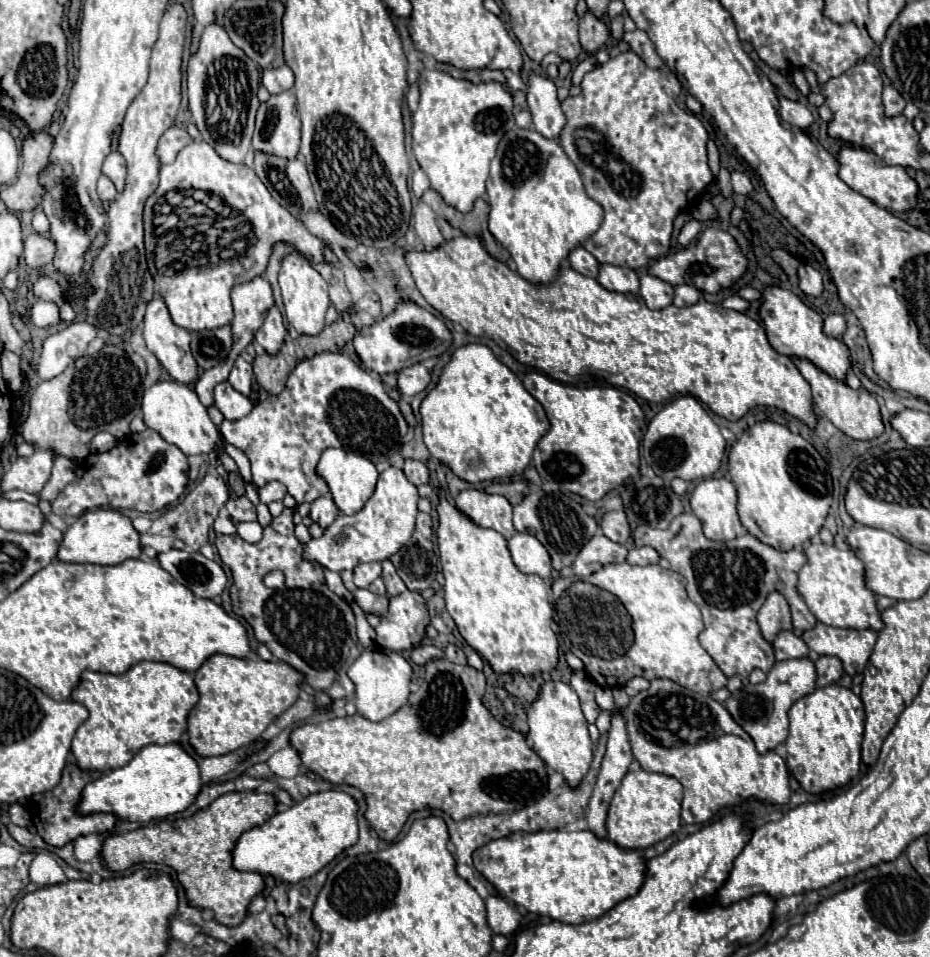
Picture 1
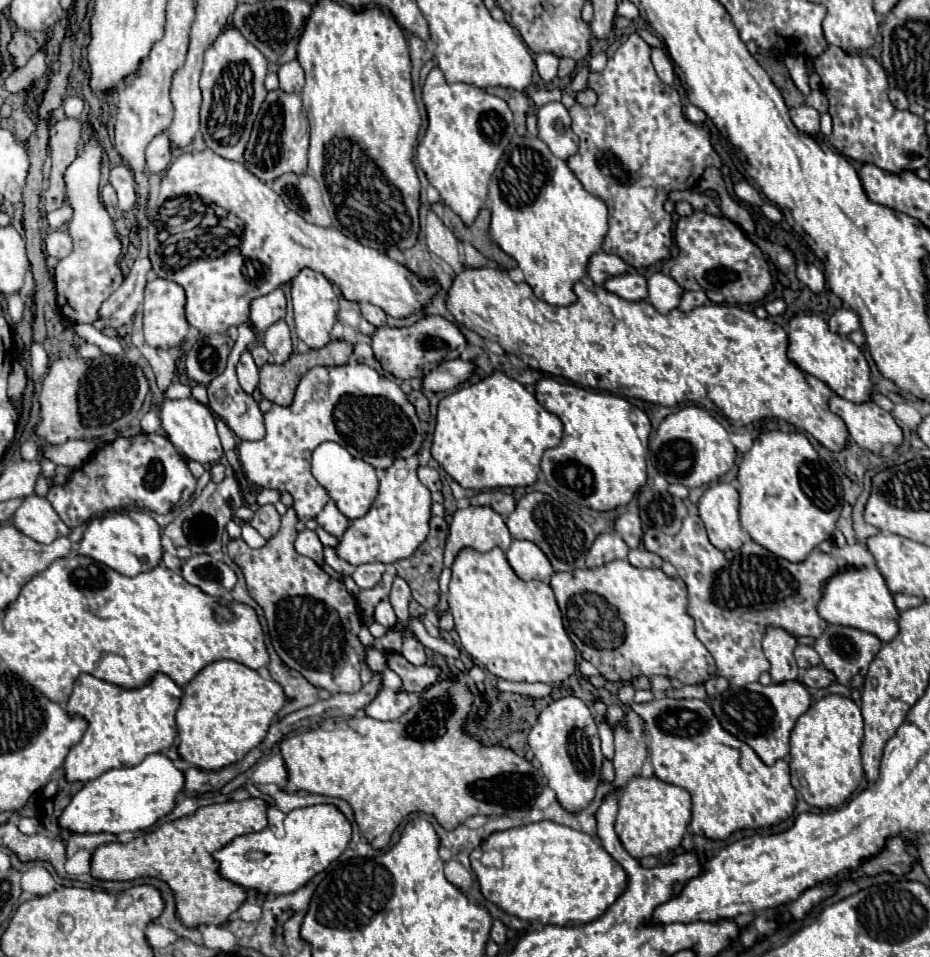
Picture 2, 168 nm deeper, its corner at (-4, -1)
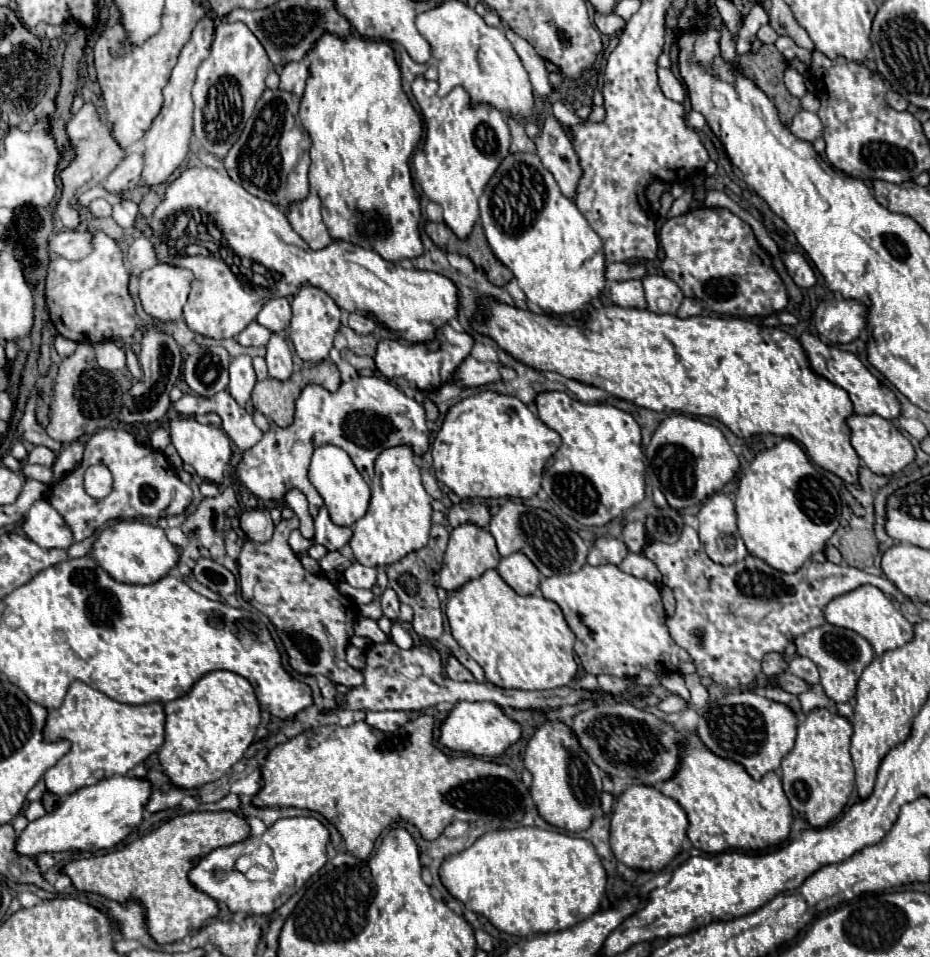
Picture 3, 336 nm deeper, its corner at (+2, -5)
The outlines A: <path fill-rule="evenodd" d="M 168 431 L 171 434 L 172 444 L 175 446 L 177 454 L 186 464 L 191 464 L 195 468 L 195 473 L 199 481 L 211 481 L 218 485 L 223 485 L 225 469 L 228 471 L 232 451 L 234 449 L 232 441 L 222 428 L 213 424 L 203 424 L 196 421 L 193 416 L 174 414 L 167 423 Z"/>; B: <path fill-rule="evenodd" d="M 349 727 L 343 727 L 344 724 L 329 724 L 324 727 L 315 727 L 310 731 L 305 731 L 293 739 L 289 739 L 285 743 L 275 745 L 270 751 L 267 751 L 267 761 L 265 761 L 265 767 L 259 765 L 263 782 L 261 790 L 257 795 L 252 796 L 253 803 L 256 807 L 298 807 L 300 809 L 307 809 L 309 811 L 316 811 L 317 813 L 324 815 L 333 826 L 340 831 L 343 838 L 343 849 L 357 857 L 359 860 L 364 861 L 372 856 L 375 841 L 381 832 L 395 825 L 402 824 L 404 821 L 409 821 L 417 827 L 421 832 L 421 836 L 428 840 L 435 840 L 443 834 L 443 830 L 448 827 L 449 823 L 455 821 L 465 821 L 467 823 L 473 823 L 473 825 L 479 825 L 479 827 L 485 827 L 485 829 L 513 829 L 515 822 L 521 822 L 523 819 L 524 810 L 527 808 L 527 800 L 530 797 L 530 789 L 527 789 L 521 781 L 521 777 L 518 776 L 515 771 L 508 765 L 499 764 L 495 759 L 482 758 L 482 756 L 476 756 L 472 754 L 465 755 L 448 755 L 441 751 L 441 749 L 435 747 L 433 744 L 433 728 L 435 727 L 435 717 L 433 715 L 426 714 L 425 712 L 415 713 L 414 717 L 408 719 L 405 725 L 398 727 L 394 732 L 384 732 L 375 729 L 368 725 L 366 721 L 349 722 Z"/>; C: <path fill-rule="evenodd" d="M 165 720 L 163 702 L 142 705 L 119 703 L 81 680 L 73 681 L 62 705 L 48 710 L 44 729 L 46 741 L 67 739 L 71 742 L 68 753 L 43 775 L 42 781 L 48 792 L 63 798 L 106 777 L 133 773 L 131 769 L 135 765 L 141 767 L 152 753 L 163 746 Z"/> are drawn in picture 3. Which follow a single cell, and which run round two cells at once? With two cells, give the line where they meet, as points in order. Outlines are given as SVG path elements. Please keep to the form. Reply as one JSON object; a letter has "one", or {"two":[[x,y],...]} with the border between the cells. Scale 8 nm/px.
{"A":"one","B":"one","C":"one"}

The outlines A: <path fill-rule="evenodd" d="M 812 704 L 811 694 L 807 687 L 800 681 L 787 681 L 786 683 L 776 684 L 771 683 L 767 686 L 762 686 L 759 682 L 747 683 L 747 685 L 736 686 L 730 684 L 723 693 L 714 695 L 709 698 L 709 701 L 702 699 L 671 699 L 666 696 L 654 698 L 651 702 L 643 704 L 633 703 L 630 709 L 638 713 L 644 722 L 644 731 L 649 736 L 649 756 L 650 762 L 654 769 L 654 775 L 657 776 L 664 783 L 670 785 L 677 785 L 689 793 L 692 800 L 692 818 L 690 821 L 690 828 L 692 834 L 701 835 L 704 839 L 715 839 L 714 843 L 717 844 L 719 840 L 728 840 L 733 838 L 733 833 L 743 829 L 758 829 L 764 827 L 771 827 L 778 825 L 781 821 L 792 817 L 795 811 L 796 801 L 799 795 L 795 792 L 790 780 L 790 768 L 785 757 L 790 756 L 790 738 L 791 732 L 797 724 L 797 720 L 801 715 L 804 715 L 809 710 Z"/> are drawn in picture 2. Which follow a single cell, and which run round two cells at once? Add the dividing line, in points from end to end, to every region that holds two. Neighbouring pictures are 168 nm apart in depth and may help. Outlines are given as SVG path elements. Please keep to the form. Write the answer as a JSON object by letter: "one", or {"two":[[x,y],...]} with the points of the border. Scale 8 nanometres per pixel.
{"A":{"two":[[709,701],[710,708],[720,726],[742,740],[767,765],[780,758],[784,760]]}}

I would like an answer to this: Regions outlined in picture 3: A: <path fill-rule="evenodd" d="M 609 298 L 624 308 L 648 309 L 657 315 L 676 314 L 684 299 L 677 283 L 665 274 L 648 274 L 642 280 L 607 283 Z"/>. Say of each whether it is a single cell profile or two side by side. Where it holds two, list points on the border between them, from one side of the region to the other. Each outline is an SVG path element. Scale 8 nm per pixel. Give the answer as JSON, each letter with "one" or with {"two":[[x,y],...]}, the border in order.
{"A":{"two":[[642,280],[644,294],[646,308]]}}

